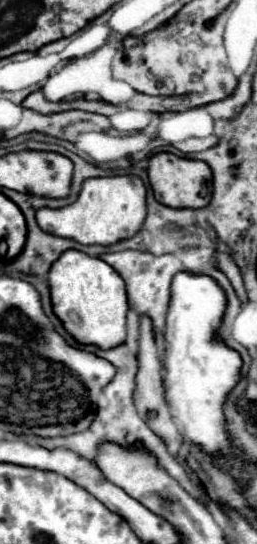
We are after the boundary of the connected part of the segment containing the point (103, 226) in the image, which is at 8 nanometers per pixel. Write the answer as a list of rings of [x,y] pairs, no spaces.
[[[113,175],[85,179],[79,197],[61,209],[41,207],[37,223],[43,231],[75,239],[83,245],[113,245],[121,239],[133,237],[145,221],[145,185],[137,175]]]

